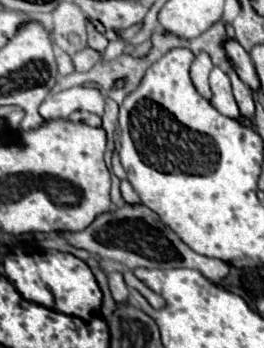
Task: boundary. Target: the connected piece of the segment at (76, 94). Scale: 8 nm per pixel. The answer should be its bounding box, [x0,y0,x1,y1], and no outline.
[38,86,104,120]

